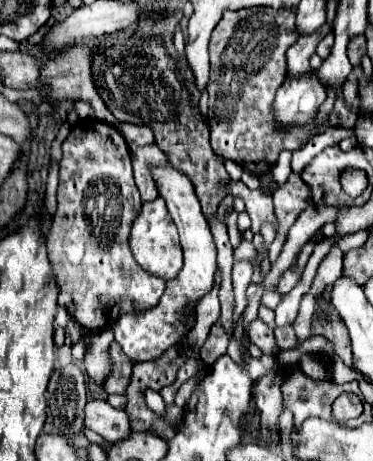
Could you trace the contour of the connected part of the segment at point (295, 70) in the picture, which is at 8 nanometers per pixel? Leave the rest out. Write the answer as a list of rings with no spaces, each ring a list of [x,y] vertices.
[[[324,23],[316,33],[308,35],[308,37],[300,37],[288,49],[288,75],[286,75],[286,79],[298,79],[306,71],[310,71],[310,57],[316,53],[316,45],[330,31],[332,31],[330,25]]]

